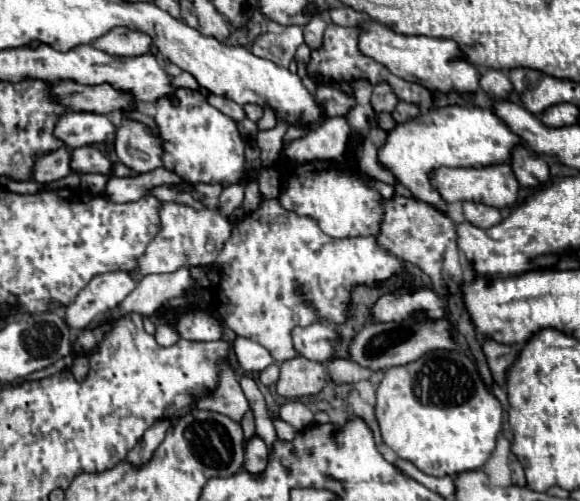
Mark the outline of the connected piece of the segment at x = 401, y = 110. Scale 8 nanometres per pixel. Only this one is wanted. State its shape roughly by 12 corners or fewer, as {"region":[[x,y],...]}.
{"region":[[399,101],[393,115],[397,123],[417,117],[417,105]]}

